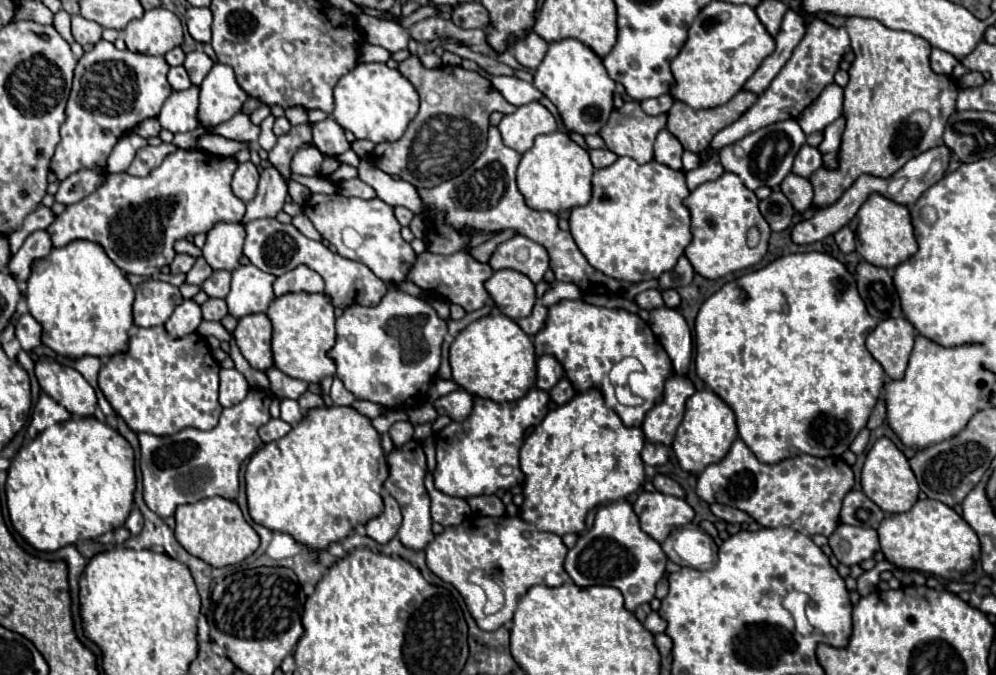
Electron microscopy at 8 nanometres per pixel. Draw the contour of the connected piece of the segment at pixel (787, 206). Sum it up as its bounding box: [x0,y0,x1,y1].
[759,191,795,231]

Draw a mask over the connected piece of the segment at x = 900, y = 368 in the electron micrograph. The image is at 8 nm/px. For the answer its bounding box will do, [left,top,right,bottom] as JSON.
[867,317,915,379]

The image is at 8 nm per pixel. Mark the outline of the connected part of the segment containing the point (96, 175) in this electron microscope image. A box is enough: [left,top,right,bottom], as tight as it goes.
[55,169,103,205]

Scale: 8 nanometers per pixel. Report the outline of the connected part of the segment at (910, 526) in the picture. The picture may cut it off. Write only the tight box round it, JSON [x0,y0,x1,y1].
[879,499,979,577]

